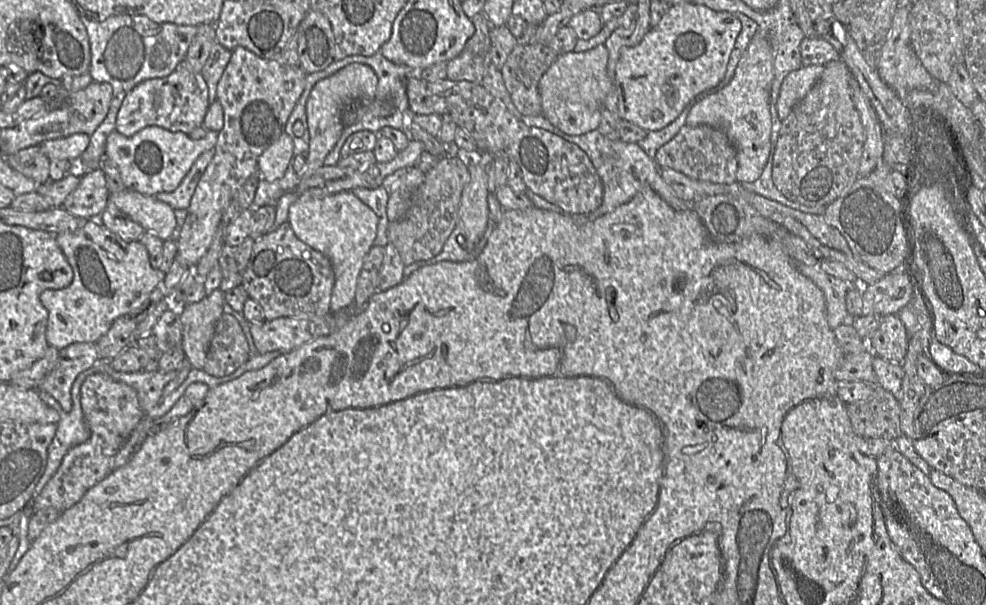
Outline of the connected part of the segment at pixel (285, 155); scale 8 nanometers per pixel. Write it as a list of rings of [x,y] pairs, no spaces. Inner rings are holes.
[[[284,131],[258,158],[261,178],[268,182],[280,179],[285,174],[292,157],[294,142]]]

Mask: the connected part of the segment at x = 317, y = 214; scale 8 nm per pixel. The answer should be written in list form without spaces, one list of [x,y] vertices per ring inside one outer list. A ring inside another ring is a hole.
[[[351,191],[324,197],[298,196],[289,207],[288,223],[299,240],[325,255],[334,270],[330,312],[352,305],[364,258],[374,245],[379,218]]]

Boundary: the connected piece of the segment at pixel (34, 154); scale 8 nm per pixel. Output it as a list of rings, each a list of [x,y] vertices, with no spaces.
[[[31,146],[6,158],[9,166],[38,184],[50,180],[50,159],[39,146]]]

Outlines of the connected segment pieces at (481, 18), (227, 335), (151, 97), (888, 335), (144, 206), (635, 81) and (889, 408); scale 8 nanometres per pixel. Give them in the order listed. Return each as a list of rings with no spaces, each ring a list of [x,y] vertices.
[[[483,13],[471,18],[475,27],[472,37],[466,42],[461,53],[447,62],[447,79],[481,83],[490,61],[491,25]]]
[[[223,313],[216,323],[202,370],[215,377],[223,377],[249,359],[249,346],[241,325],[235,317]]]
[[[183,60],[169,76],[145,80],[126,95],[117,115],[115,131],[131,137],[145,127],[158,126],[190,134],[203,126],[209,108],[208,97],[208,86],[202,74],[194,72]]]
[[[890,314],[882,316],[877,330],[868,340],[868,346],[874,355],[902,366],[908,339],[909,334],[898,314]]]
[[[131,189],[110,194],[113,203],[133,221],[139,223],[145,231],[156,234],[163,241],[177,234],[177,221],[174,209],[155,196],[146,196]]]
[[[693,3],[670,6],[660,22],[651,27],[638,45],[623,49],[620,54],[613,80],[620,118],[648,132],[668,126],[700,93],[716,87],[724,79],[729,57],[741,28],[741,21],[730,12],[717,12]]]
[[[874,386],[872,395],[864,400],[847,404],[853,431],[864,438],[885,438],[893,441],[902,435],[900,405],[889,391]]]

